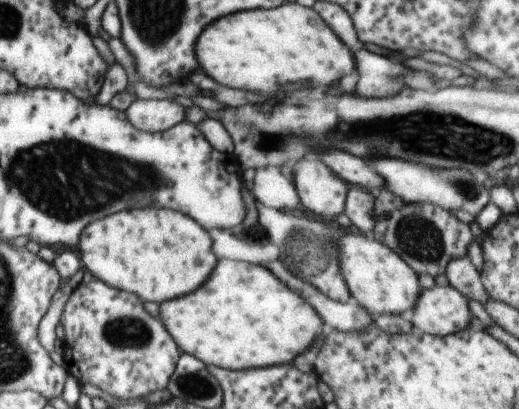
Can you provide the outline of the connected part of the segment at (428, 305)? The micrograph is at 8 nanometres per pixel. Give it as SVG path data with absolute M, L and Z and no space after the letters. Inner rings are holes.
M448 284L421 290L410 311L410 322L421 333L447 336L465 330L472 315L467 298Z

